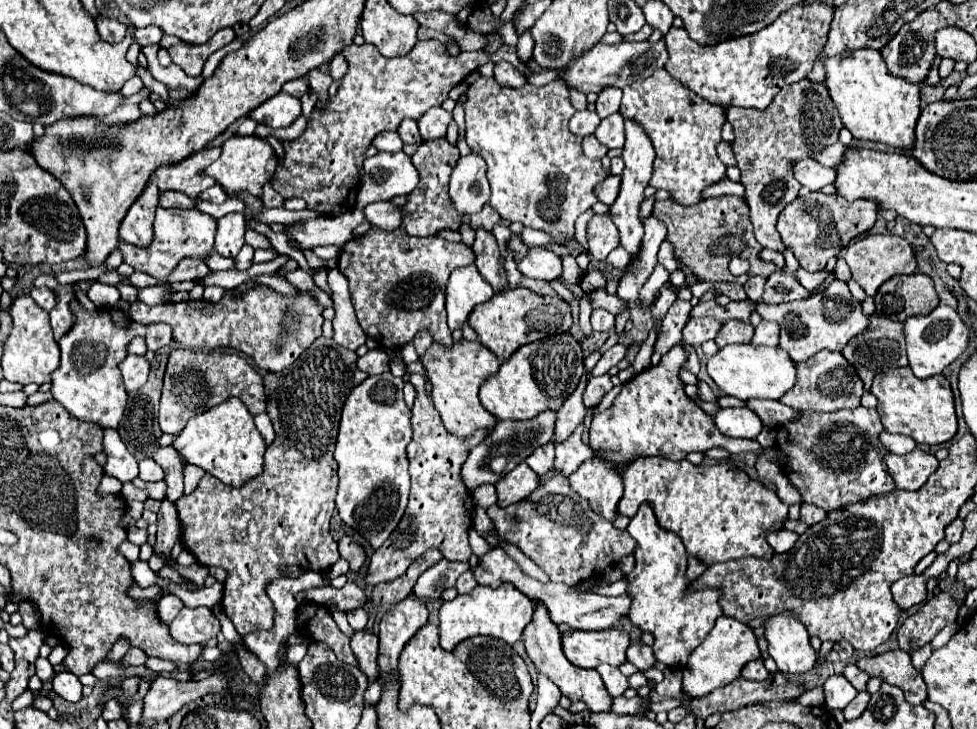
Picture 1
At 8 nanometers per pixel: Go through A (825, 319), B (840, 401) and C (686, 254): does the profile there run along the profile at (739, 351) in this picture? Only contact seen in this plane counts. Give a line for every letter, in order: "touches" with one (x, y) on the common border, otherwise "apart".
A: touches (786, 354)
B: touches (793, 385)
C: apart

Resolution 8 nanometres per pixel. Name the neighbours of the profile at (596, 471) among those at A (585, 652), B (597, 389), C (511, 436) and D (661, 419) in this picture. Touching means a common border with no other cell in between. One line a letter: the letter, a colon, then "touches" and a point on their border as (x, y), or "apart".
A: apart
B: apart
C: apart
D: touches (611, 461)

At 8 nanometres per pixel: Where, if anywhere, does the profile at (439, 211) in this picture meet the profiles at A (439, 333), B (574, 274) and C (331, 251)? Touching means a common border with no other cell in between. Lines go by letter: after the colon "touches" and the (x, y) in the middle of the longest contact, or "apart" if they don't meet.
A: touches (416, 235)
B: apart
C: apart

